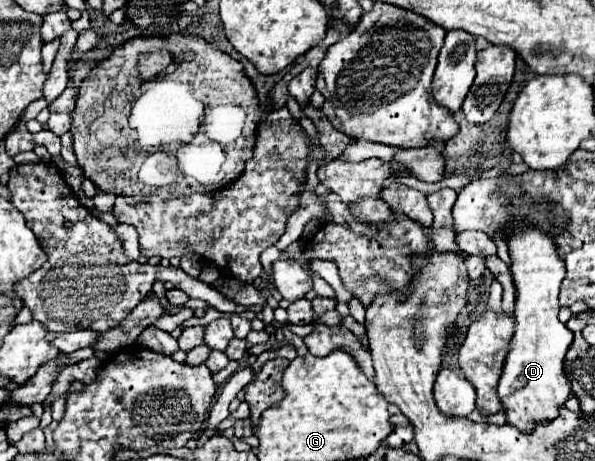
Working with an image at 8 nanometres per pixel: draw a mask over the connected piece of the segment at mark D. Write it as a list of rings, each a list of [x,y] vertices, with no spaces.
[[[520,220],[506,230],[504,236],[516,284],[516,326],[504,360],[498,396],[508,416],[508,424],[516,426],[520,432],[530,432],[536,422],[556,418],[558,406],[562,406],[572,394],[570,382],[564,376],[564,356],[572,344],[572,332],[558,320],[558,290],[566,268],[564,260],[560,260],[556,242],[538,224]]]

